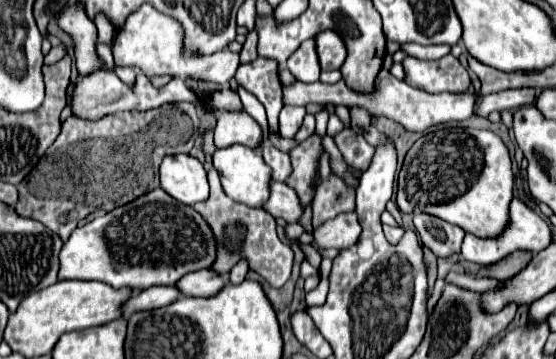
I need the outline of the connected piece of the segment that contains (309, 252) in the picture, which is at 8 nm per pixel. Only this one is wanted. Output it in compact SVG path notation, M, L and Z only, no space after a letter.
M297 243L297 245L299 245L307 261L309 261L313 267L319 269L319 265L321 265L321 255L317 253L317 250L310 244Z

